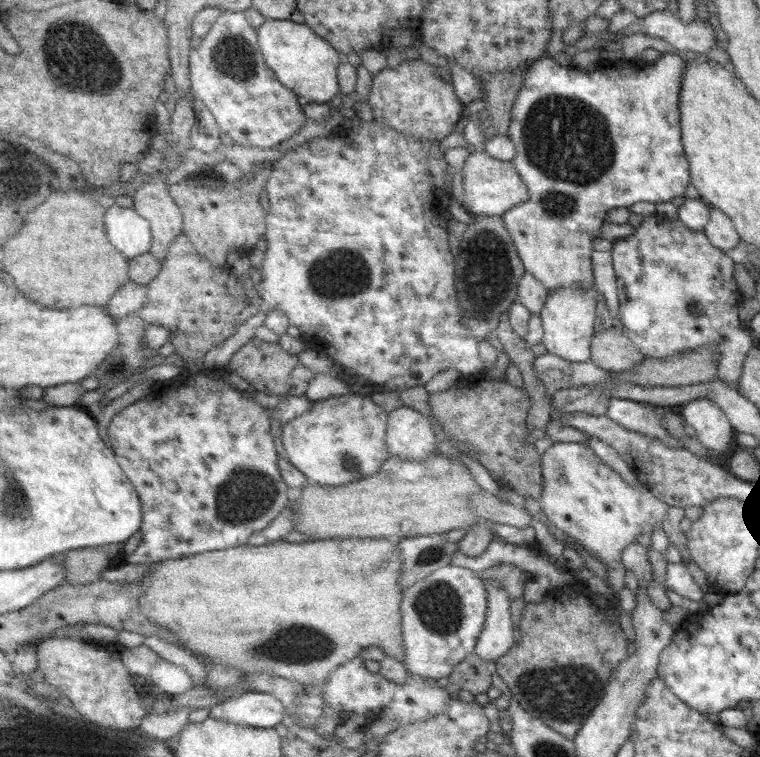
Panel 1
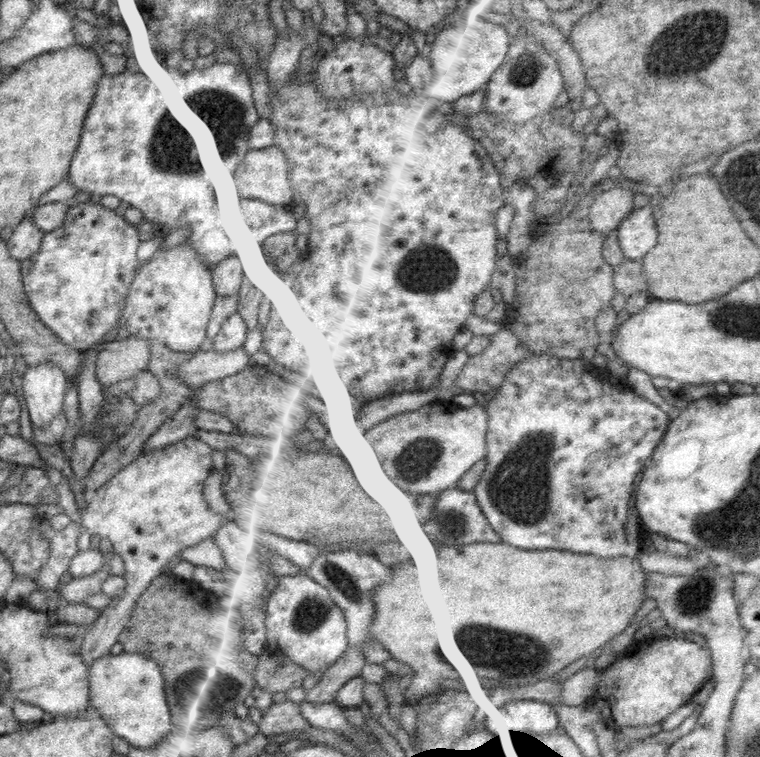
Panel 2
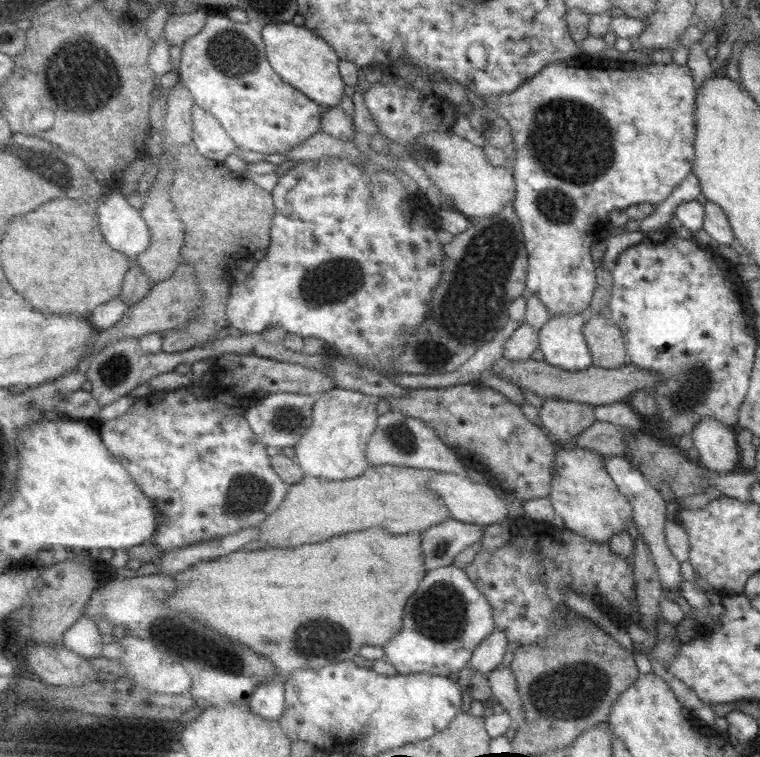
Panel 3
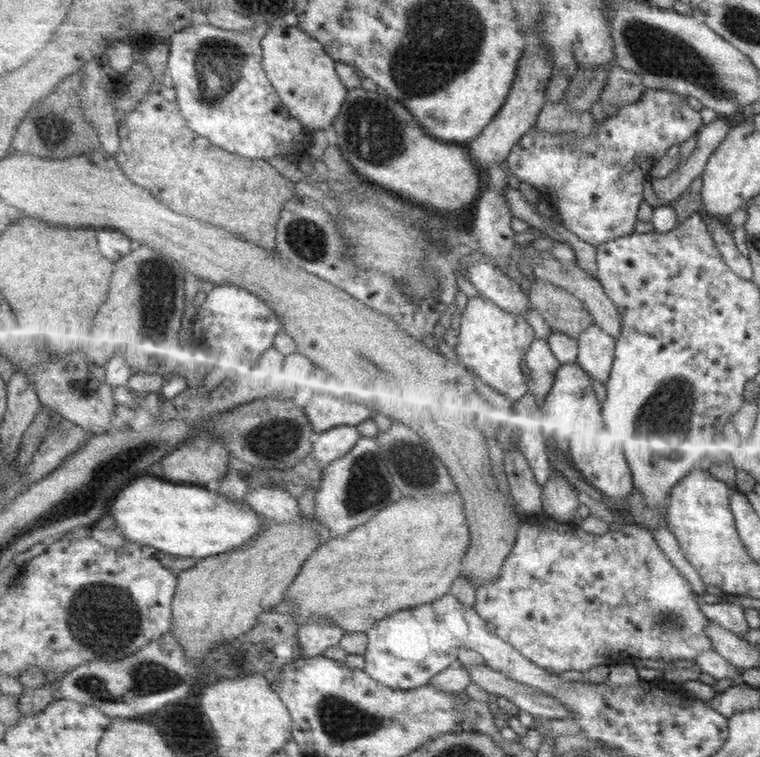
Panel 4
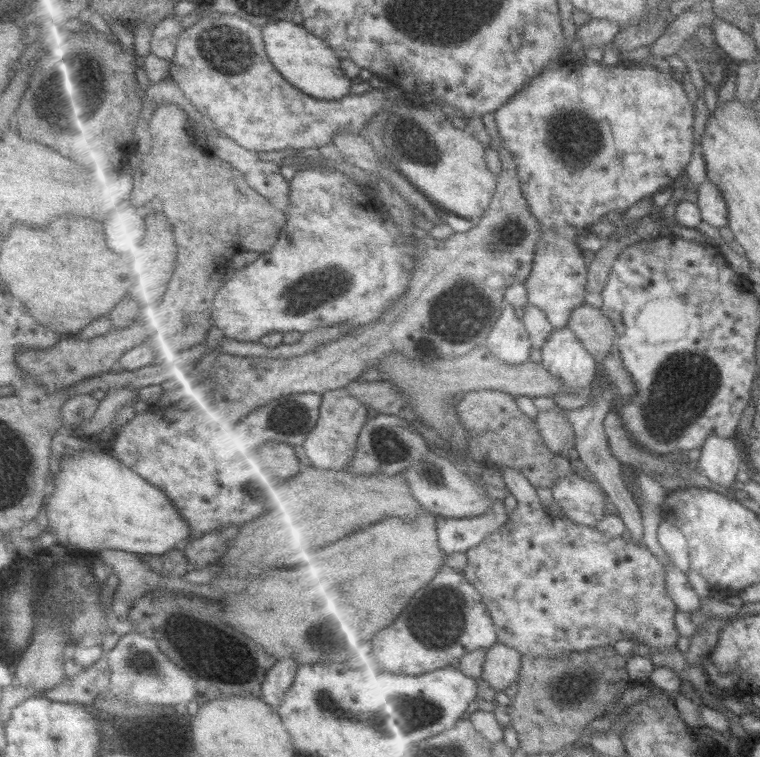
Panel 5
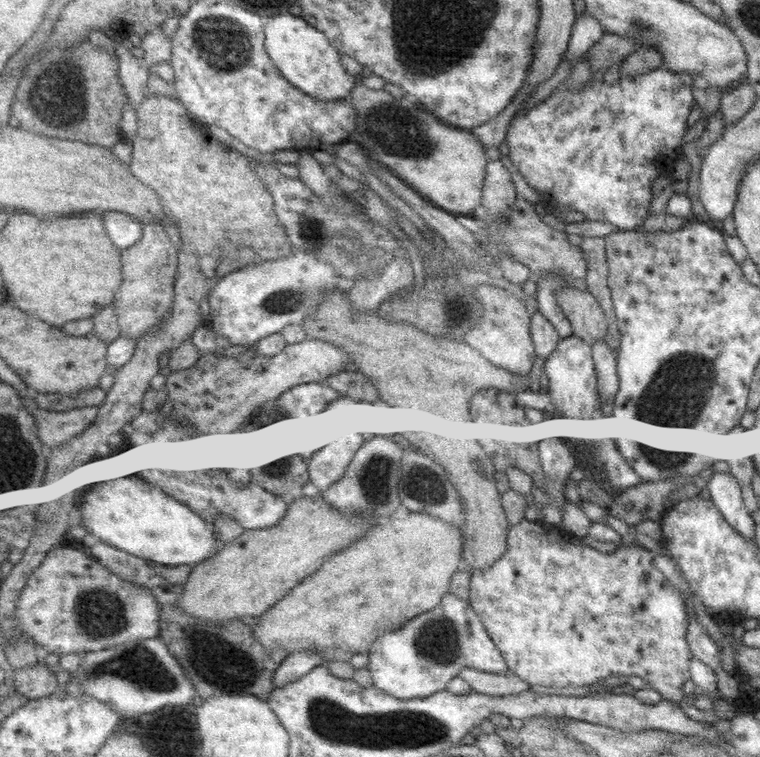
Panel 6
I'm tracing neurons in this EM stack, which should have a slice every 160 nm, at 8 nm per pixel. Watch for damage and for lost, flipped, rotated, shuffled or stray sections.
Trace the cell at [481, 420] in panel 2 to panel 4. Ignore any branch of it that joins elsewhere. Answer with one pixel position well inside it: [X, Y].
[329, 446]

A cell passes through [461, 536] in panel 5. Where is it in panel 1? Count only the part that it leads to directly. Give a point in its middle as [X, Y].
[422, 556]

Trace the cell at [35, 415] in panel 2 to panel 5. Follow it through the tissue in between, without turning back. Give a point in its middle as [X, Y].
[719, 457]

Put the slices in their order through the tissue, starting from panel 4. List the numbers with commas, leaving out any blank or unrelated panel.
4, 6, 5, 3, 1, 2

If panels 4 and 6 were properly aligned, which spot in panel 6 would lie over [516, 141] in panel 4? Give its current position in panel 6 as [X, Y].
[519, 133]

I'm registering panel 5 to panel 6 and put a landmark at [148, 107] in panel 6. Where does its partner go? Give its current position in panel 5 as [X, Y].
[147, 117]

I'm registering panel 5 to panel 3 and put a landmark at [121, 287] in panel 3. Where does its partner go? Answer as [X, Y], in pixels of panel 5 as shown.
[124, 291]

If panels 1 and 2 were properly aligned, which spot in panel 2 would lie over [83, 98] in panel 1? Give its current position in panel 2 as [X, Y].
[681, 98]

